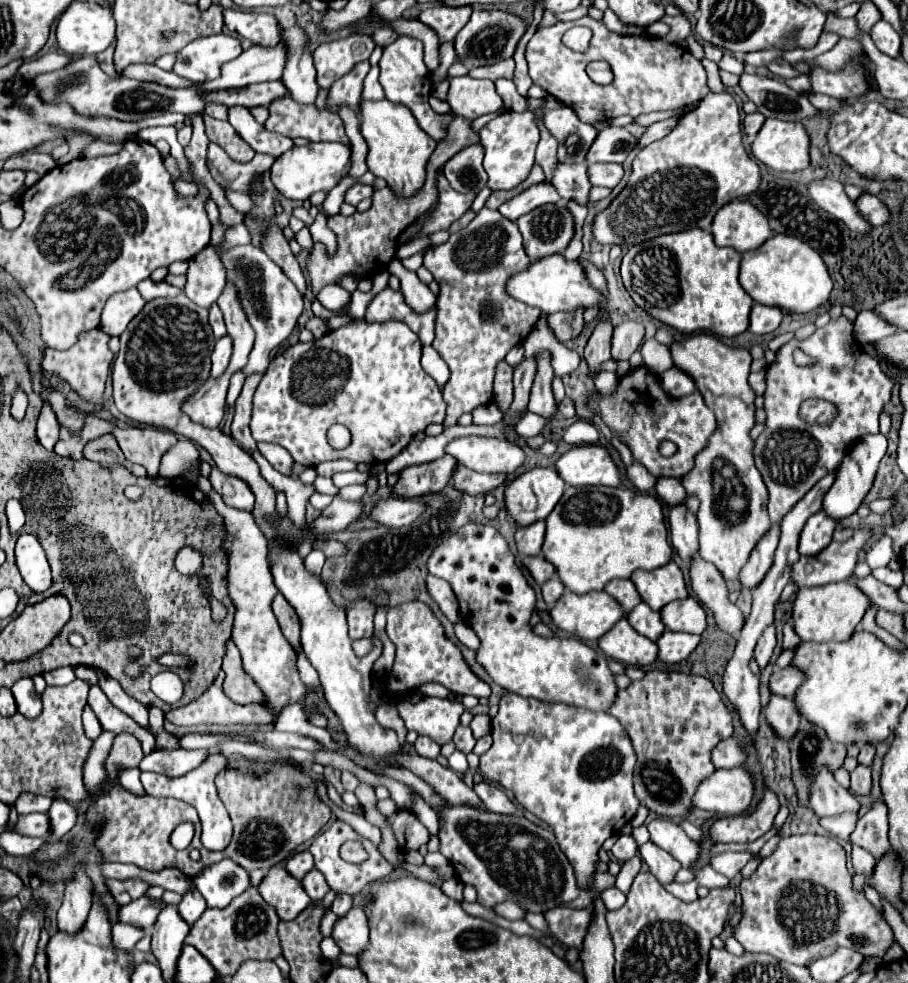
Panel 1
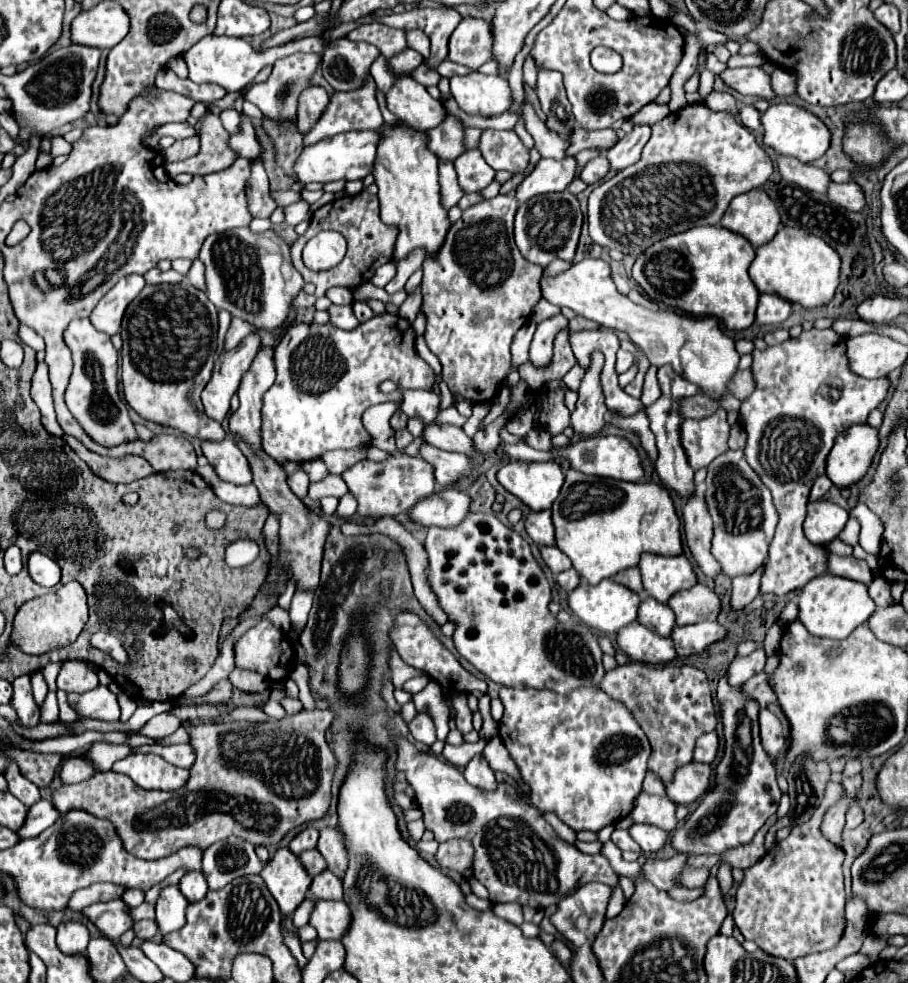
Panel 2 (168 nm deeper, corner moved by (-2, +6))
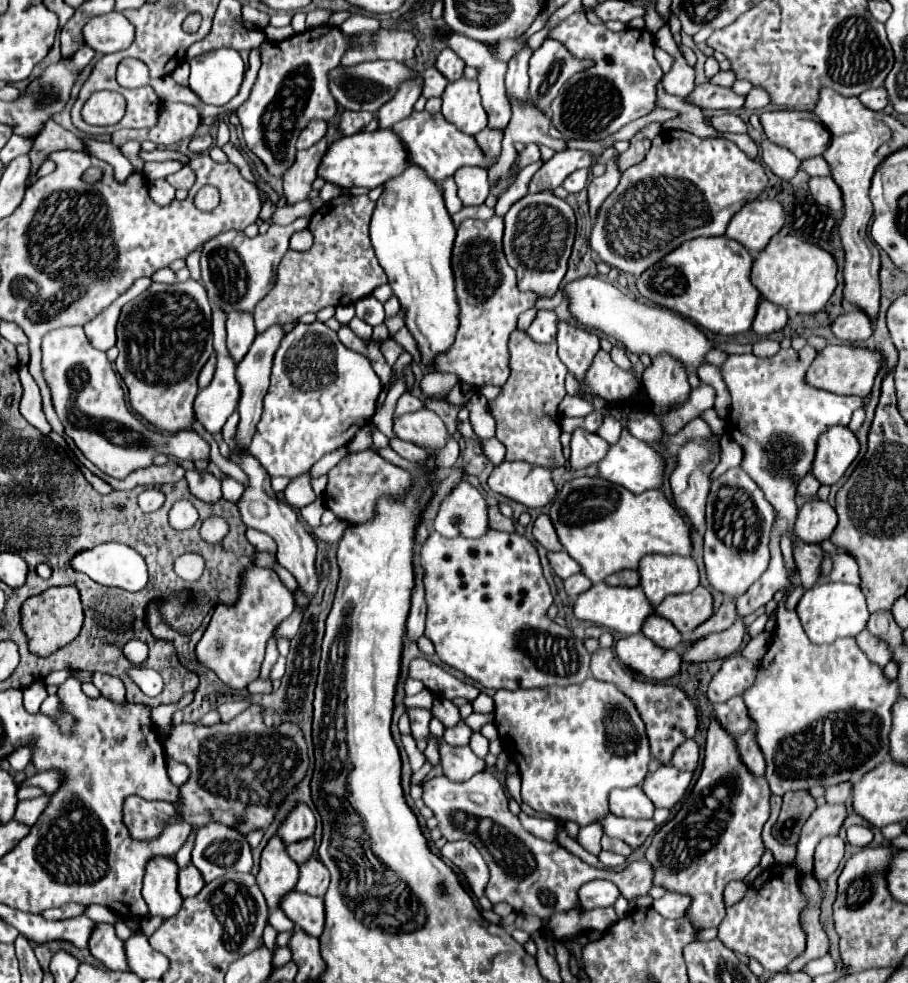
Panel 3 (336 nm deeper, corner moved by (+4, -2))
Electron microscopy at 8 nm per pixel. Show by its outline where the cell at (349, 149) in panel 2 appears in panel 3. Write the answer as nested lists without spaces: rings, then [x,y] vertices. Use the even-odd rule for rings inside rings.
[[[373,130],[373,132],[357,132],[353,136],[343,136],[337,142],[333,142],[327,154],[323,156],[317,174],[341,188],[365,186],[371,190],[399,176],[405,168],[409,168],[409,164],[411,164],[409,154],[405,154],[405,146],[401,146],[401,138],[397,138],[397,134],[393,134],[391,130]]]

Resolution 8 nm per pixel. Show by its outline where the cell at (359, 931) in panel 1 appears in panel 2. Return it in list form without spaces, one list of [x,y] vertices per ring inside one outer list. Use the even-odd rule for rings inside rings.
[[[317,900],[309,924],[315,926],[319,938],[341,940],[351,926],[351,910],[347,902]]]

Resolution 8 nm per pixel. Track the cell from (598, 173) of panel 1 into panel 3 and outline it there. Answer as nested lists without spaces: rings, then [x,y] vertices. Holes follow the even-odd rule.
[[[575,170],[569,178],[565,178],[565,184],[561,184],[561,186],[571,194],[581,192],[587,186],[587,170]]]

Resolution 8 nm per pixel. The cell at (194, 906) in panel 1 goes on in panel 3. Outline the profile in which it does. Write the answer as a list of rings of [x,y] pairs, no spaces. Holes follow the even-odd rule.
[[[193,864],[179,870],[179,892],[181,892],[183,898],[199,894],[203,886],[205,886],[205,880],[203,880],[201,872]]]

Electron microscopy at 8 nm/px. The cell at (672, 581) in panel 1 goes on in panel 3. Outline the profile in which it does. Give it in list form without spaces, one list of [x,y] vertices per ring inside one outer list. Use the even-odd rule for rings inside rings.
[[[649,554],[641,560],[639,574],[641,588],[653,606],[659,606],[669,594],[691,592],[699,586],[697,564],[691,556]]]

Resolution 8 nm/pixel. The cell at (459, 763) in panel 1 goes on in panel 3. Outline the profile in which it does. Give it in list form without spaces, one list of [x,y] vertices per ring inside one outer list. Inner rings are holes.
[[[480,732],[472,734],[469,746],[481,759],[484,759],[489,754],[489,741]]]

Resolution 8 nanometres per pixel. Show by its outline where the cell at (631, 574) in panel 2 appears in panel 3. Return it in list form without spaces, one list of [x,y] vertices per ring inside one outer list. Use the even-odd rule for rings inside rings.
[[[621,570],[617,574],[611,574],[605,582],[609,586],[637,586],[639,584],[639,572],[637,570]]]

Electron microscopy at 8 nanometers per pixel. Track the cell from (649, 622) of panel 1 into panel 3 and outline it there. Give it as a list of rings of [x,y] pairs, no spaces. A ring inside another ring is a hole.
[[[657,614],[647,618],[647,622],[643,624],[643,634],[665,650],[677,648],[681,644],[681,634],[677,632],[677,628],[669,620],[665,620]]]

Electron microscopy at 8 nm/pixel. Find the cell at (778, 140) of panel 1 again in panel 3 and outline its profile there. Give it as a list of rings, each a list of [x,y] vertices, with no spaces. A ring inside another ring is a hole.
[[[765,112],[761,124],[771,142],[791,150],[799,160],[821,156],[829,146],[829,132],[815,112]]]

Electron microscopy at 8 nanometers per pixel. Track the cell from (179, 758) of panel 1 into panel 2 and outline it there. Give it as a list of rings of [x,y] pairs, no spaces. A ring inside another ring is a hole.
[[[93,744],[87,750],[85,756],[95,764],[95,768],[99,772],[105,772],[105,770],[111,770],[113,762],[123,760],[123,758],[127,758],[131,754],[133,754],[133,748],[127,746],[127,744],[119,744],[119,746],[113,746],[113,744]]]

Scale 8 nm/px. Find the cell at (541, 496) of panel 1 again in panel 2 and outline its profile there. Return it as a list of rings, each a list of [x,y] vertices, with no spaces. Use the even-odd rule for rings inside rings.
[[[509,462],[497,472],[499,484],[527,504],[533,512],[547,510],[563,486],[563,470],[557,462]]]

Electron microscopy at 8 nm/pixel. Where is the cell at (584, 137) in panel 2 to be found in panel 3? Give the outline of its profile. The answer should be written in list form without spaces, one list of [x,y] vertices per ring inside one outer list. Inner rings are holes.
[[[511,100],[511,108],[513,108],[513,118],[505,130],[503,136],[503,152],[499,156],[499,166],[493,166],[489,170],[489,182],[497,182],[499,176],[505,174],[505,170],[511,166],[511,146],[515,142],[535,142],[535,144],[543,144],[549,146],[553,150],[565,150],[565,140],[555,140],[549,136],[549,126],[551,120],[545,112],[537,110],[533,106],[533,102],[513,102]]]

